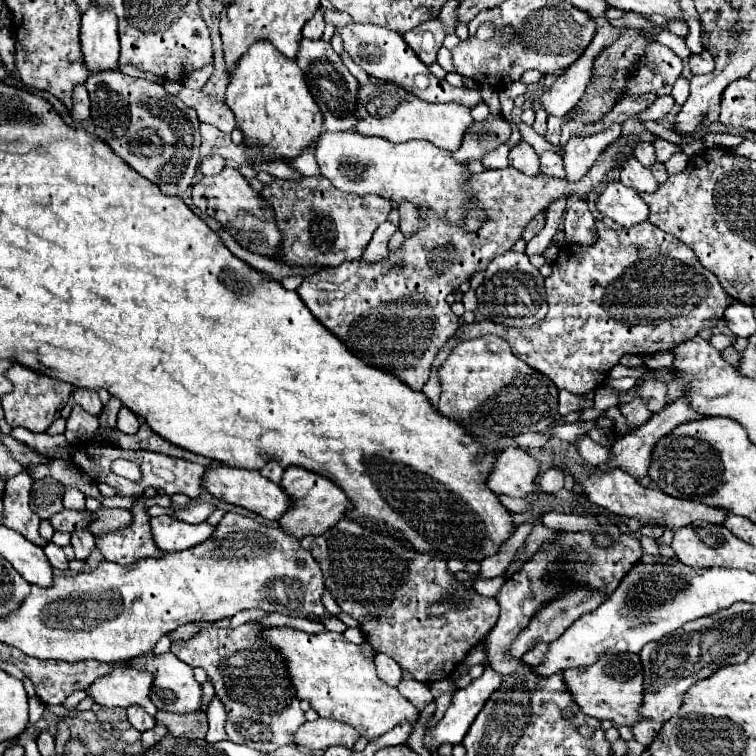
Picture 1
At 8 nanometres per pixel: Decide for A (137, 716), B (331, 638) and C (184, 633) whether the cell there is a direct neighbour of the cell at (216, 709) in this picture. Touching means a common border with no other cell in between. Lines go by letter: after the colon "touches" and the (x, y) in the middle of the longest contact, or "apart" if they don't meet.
A: apart
B: apart
C: apart

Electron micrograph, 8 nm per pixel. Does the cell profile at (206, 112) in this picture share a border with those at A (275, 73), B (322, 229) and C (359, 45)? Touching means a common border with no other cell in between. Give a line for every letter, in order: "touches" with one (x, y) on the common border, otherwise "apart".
A: touches (232, 112)
B: apart
C: apart

